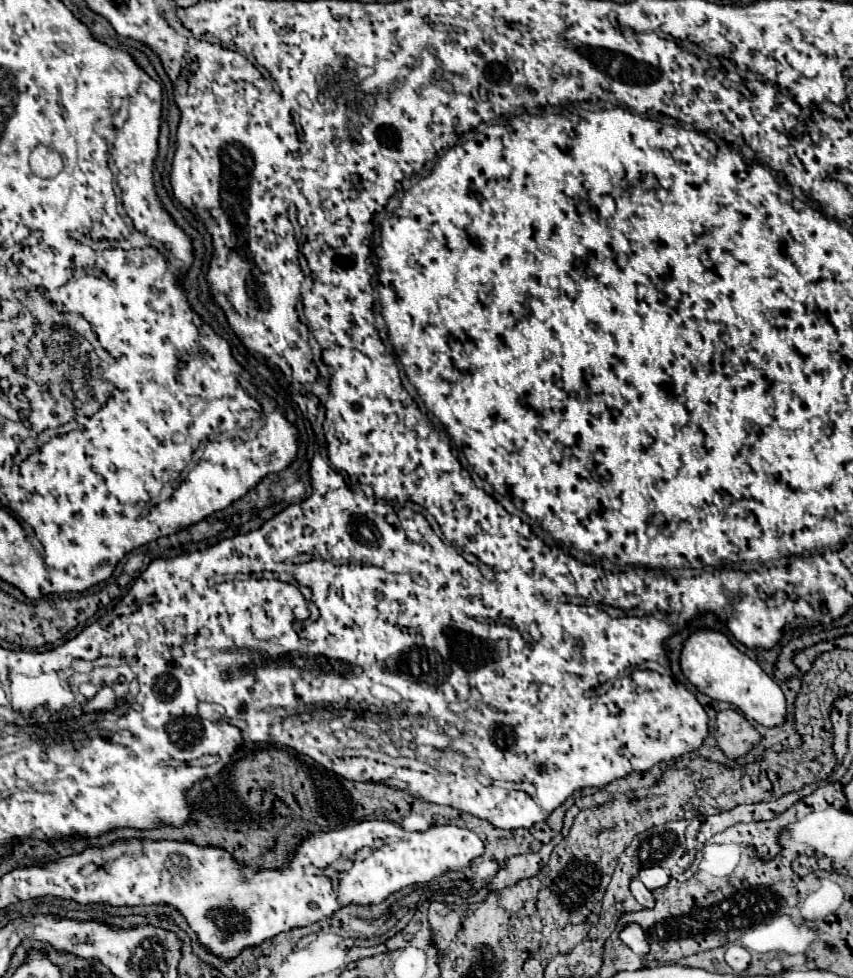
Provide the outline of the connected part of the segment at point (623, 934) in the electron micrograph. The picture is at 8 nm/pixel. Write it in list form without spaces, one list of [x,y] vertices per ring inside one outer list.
[[[635,922],[625,924],[625,926],[619,930],[619,938],[621,938],[621,940],[639,956],[639,958],[643,958],[643,956],[649,952],[645,934],[643,934],[643,930],[641,930]]]

